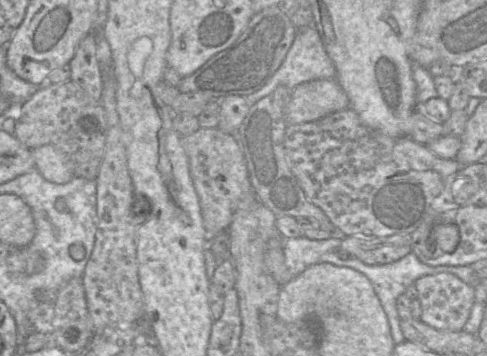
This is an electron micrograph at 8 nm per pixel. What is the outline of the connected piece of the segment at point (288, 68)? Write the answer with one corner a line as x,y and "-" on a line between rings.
314,25
306,26
297,29
295,39
278,70
263,87
246,96
246,101
249,106
252,106
264,97
270,96
278,86
285,86
289,90
293,90
296,86
305,82
318,79
335,79
335,77
334,63
324,48
319,32

